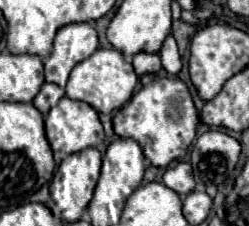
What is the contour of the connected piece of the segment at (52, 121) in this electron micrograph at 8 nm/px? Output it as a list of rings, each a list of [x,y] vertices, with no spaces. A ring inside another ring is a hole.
[[[62,97],[44,117],[46,137],[54,153],[76,153],[96,147],[104,139],[104,129],[98,113],[82,103]]]

